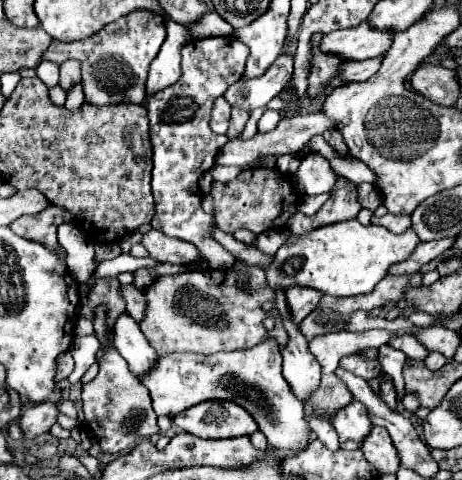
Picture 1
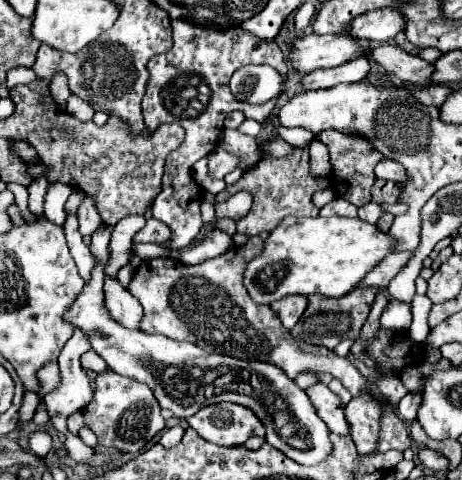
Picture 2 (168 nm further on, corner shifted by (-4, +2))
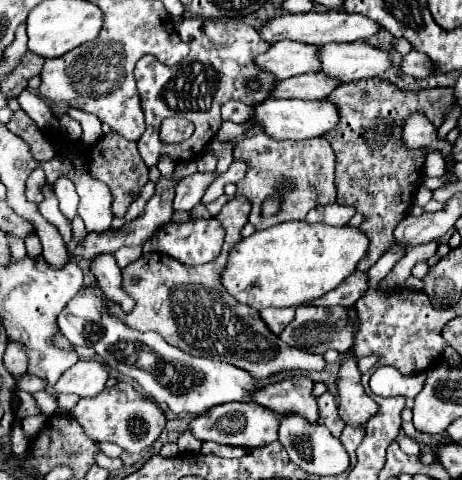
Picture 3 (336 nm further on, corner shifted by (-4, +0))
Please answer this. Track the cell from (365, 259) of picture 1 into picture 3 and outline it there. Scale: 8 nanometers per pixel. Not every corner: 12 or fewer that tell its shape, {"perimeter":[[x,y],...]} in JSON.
{"perimeter":[[285,221],[241,239],[225,289],[299,307],[355,273],[351,225]]}

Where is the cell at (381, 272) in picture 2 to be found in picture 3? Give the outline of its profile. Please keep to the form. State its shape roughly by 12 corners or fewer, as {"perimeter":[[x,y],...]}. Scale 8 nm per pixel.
{"perimeter":[[355,271],[337,289],[311,301],[353,307],[369,291],[367,273]]}

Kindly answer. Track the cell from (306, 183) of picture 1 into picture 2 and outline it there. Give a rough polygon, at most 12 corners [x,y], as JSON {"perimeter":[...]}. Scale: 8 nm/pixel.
{"perimeter":[[319,139],[309,145],[311,171],[329,177],[327,147]]}

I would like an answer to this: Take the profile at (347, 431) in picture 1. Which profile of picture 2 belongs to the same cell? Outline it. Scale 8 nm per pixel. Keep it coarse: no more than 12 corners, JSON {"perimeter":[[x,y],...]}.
{"perimeter":[[327,385],[307,387],[331,433],[349,435],[339,397]]}

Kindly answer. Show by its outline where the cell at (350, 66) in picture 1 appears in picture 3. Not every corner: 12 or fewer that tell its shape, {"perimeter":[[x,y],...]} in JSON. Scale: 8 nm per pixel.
{"perimeter":[[305,73],[279,81],[275,99],[325,99],[339,79]]}

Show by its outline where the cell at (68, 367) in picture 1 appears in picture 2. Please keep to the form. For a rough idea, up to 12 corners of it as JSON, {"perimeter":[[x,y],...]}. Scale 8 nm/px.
{"perimeter":[[53,361],[39,369],[39,395],[59,383],[59,365]]}

